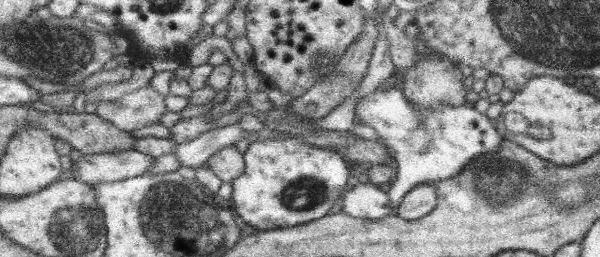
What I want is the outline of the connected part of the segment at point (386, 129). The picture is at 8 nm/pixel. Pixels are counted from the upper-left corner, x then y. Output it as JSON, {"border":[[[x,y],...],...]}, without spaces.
{"border":[[[384,82],[376,91],[365,95],[356,106],[356,115],[362,124],[376,129],[380,140],[390,147],[398,161],[399,175],[389,190],[395,207],[392,216],[399,215],[399,209],[402,202],[405,201],[406,194],[409,194],[414,188],[426,183],[439,184],[445,179],[456,177],[458,173],[468,167],[470,162],[477,161],[483,155],[492,154],[500,149],[503,139],[491,119],[479,113],[472,104],[458,107],[444,104],[440,108],[422,110],[408,98],[401,84],[395,84],[395,87],[392,88]]]}

